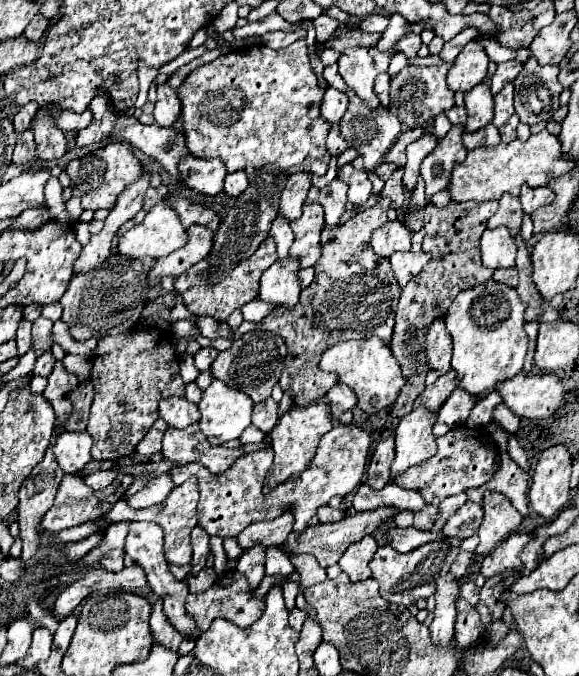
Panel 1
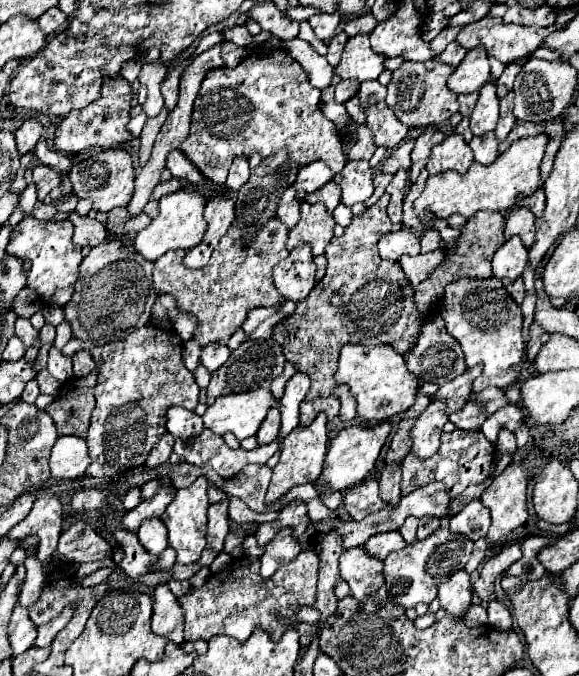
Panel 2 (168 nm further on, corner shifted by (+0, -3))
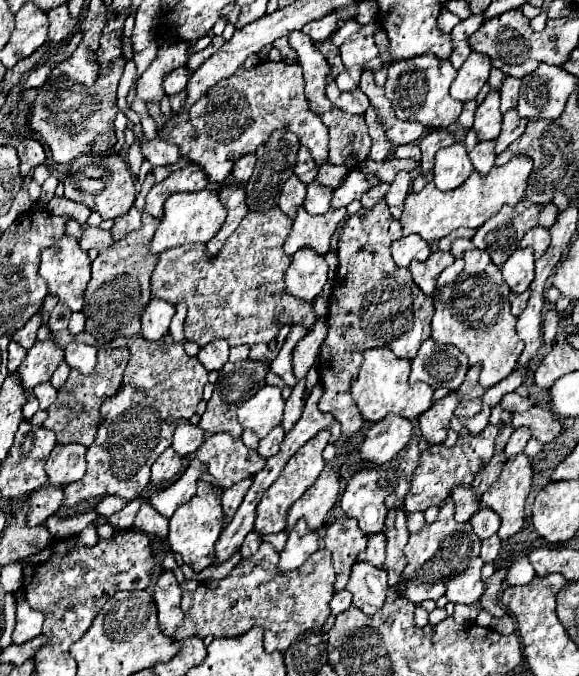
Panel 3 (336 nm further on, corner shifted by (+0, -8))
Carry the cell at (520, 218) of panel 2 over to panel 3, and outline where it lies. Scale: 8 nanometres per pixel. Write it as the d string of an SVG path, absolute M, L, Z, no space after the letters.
M540 225L532 227L530 231L526 231L526 235L520 239L520 247L532 247L536 259L540 255L544 255L544 251L548 249L548 243L550 243L548 229L546 227L540 227Z

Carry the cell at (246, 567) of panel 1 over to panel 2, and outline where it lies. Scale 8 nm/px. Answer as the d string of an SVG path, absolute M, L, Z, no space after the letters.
M284 528L276 534L276 538L266 544L266 550L260 558L260 574L262 578L270 578L274 574L274 570L284 564L284 562L292 562L298 554L302 552L300 542L292 536L292 528Z

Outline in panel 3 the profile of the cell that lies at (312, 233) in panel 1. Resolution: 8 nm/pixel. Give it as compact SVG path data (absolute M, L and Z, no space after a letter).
M298 207L292 231L284 243L284 251L294 255L298 249L310 247L318 255L324 255L330 249L330 239L344 215L346 209L330 209L324 215L310 215L304 207Z

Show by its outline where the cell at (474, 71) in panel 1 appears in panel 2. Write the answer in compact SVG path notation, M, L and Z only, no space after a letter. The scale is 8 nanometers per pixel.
M476 46L458 64L454 74L448 78L448 88L456 94L470 94L480 90L490 78L490 64L484 46Z

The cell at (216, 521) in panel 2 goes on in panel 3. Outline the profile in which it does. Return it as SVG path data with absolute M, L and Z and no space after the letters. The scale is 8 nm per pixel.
M252 477L250 479L244 479L244 481L240 481L240 483L236 483L236 485L232 485L230 489L226 489L224 493L222 493L222 513L224 513L224 527L232 521L232 515L236 513L236 509L240 507L240 503L242 503L242 499L244 499L244 495L246 495L246 491L248 491L248 487L252 485Z

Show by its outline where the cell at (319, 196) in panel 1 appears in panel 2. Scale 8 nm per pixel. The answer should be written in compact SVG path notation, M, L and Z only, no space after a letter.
M328 182L328 184L324 184L320 190L316 190L316 192L312 192L312 194L308 194L308 198L306 200L312 200L312 202L322 202L326 208L328 208L328 212L334 212L334 208L340 204L340 186L336 184L336 182Z

